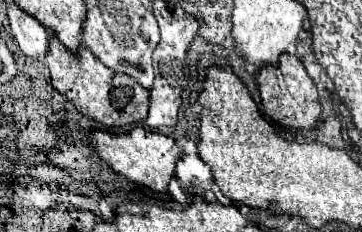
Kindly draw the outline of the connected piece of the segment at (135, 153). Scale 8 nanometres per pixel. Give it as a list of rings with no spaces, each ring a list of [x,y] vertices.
[[[141,126],[133,128],[127,134],[111,134],[107,130],[91,130],[89,132],[89,146],[99,154],[101,160],[105,160],[117,174],[125,176],[127,180],[135,184],[151,186],[155,192],[167,192],[167,184],[171,176],[175,174],[175,164],[181,158],[181,148],[177,142],[165,134],[145,130]]]

